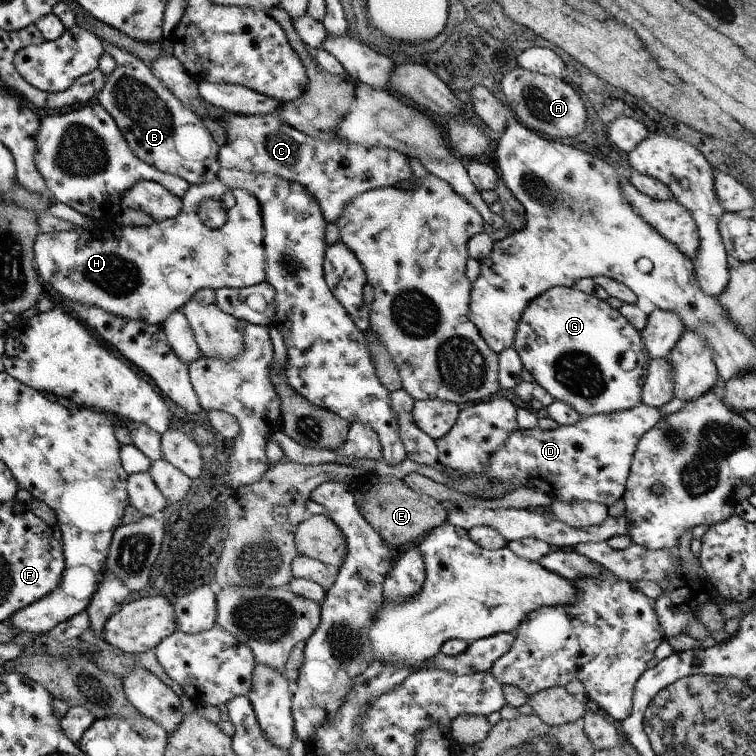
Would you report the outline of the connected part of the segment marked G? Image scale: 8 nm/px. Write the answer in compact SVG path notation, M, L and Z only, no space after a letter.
M552 287L534 298L522 313L512 348L520 356L522 366L554 400L569 404L582 417L624 412L640 405L641 389L652 362L640 334L620 310L576 287Z

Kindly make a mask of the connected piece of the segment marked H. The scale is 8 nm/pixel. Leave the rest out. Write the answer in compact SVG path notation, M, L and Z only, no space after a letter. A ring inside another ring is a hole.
M204 182L190 185L183 198L182 210L171 219L146 228L130 227L119 223L115 228L100 226L98 230L62 230L62 232L39 233L34 244L34 265L42 282L48 282L60 296L84 306L98 306L114 316L144 320L148 324L162 324L174 310L179 310L202 288L214 290L225 287L248 288L266 280L265 269L265 219L257 195L240 188L226 188L220 182ZM221 197L226 210L224 226L207 227L201 220L199 210L202 202Z

